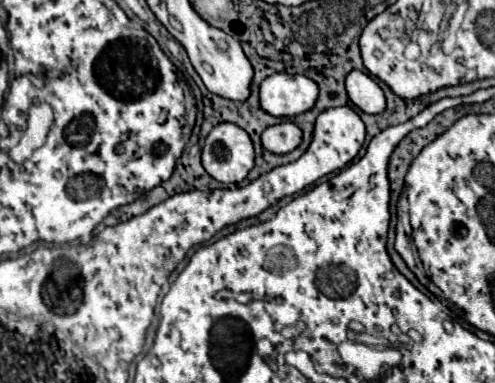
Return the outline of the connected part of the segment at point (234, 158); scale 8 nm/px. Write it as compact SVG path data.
M230 122L214 126L202 150L202 166L218 182L242 182L254 166L254 146L250 136Z

